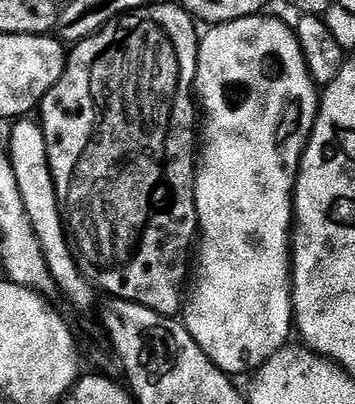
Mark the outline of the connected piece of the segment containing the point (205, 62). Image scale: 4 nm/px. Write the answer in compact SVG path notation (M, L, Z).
M252 16L249 18L238 18L235 22L220 22L212 25L208 34L202 35L199 44L199 63L197 64L197 72L195 73L195 90L197 91L198 101L201 103L201 110L207 113L207 127L201 130L201 149L197 154L197 169L195 171L195 203L197 204L197 216L199 217L199 229L197 238L197 262L199 258L199 267L194 267L193 285L190 287L189 293L185 298L185 305L181 311L181 321L186 326L189 336L193 336L193 340L201 348L201 352L205 352L205 356L209 356L209 360L217 369L222 370L228 376L236 376L235 374L247 374L259 369L260 366L273 357L279 350L282 350L287 338L293 334L293 287L291 284L291 267L293 265L293 195L295 192L295 179L299 177L299 161L303 159L303 149L307 146L307 142L311 139L311 130L315 127L315 115L319 113L320 91L311 80L311 74L307 70L307 65L303 59L303 53L299 47L299 40L295 37L294 29L290 25L286 26L279 18L263 18L264 16Z

